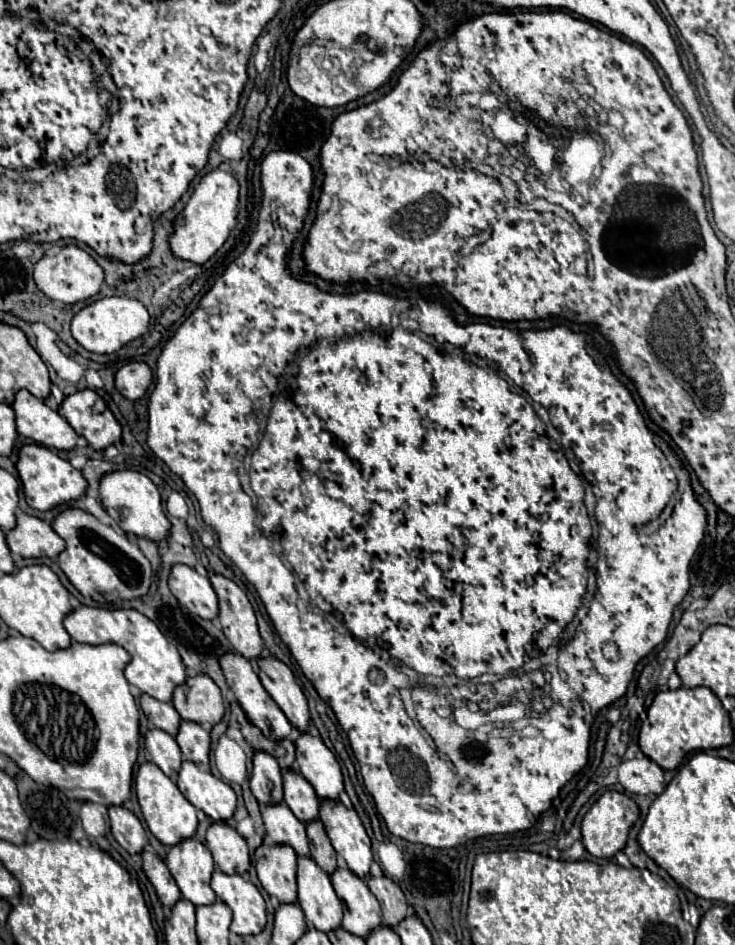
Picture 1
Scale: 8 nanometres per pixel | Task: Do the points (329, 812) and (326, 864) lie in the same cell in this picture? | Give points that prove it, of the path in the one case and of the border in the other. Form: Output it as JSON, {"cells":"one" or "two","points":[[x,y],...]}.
{"cells":"two","points":[[319,818],[341,863]]}

